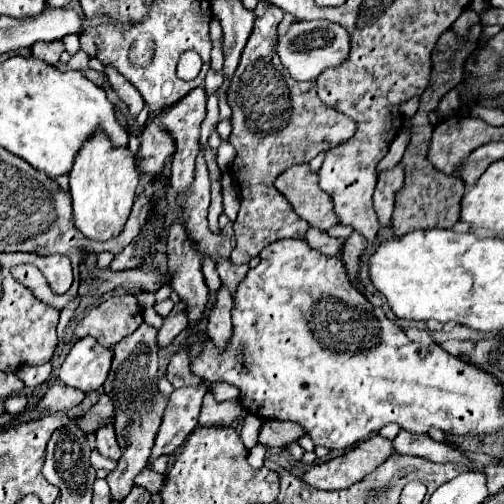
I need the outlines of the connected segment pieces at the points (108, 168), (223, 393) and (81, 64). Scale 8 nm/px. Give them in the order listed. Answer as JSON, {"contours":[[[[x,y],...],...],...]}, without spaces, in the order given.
{"contours":[[[[102,128],[94,130],[88,142],[80,148],[70,170],[70,194],[74,202],[76,228],[92,240],[104,242],[120,234],[124,228],[134,196],[140,184],[140,176],[134,166],[134,154],[128,146],[116,148]]],[[[214,384],[214,394],[220,398],[220,400],[230,400],[230,398],[238,398],[240,390],[232,384]]],[[[79,50],[75,55],[72,56],[67,64],[62,64],[60,61],[53,64],[54,67],[61,71],[67,70],[90,70],[89,68],[90,57],[84,51]]]]}

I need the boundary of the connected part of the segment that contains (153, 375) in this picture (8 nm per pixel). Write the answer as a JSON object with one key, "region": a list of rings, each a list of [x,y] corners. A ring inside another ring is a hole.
{"region":[[[146,324],[136,330],[136,334],[130,334],[124,338],[124,342],[118,342],[114,346],[114,360],[106,378],[106,394],[112,398],[116,406],[116,436],[118,444],[122,448],[122,458],[118,466],[106,476],[106,482],[110,484],[110,492],[114,500],[124,500],[128,496],[128,490],[132,490],[134,476],[148,464],[150,450],[156,438],[156,430],[162,420],[162,412],[166,406],[166,398],[160,394],[156,380],[158,380],[158,346],[154,342],[156,330],[148,328]]]}

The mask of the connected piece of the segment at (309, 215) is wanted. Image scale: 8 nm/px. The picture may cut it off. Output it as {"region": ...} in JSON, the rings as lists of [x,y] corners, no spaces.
{"region":[[[308,164],[292,166],[288,172],[276,178],[274,186],[310,226],[326,232],[330,226],[338,224],[332,198],[320,190],[318,176],[310,172]]]}

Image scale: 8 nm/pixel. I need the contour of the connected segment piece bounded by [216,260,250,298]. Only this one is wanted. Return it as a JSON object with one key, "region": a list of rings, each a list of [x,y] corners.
{"region":[[[220,260],[216,268],[221,282],[228,287],[231,297],[234,298],[239,283],[246,276],[250,267],[248,264],[235,265],[231,260]]]}

